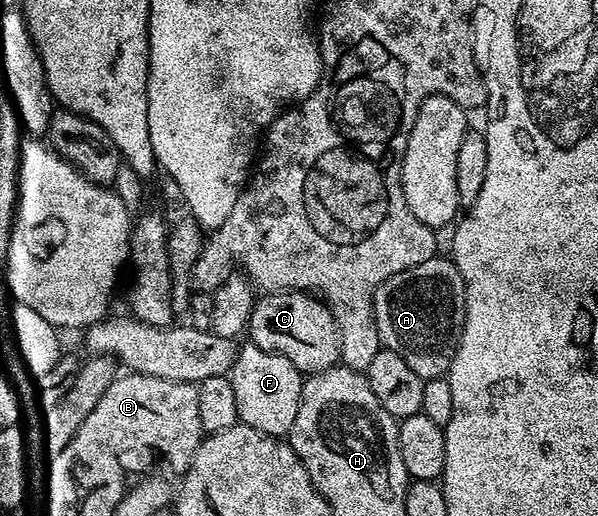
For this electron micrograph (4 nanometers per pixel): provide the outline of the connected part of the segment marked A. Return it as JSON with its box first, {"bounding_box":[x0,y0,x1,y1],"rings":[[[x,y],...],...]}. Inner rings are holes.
{"bounding_box":[376,256,464,380],"rings":[[[437,256],[410,268],[406,272],[398,272],[398,276],[390,276],[376,289],[376,327],[380,333],[381,343],[385,347],[398,352],[410,368],[423,380],[429,378],[443,379],[448,373],[450,364],[456,355],[456,349],[464,327],[464,281],[462,272],[458,272],[456,263],[448,256]]]}

